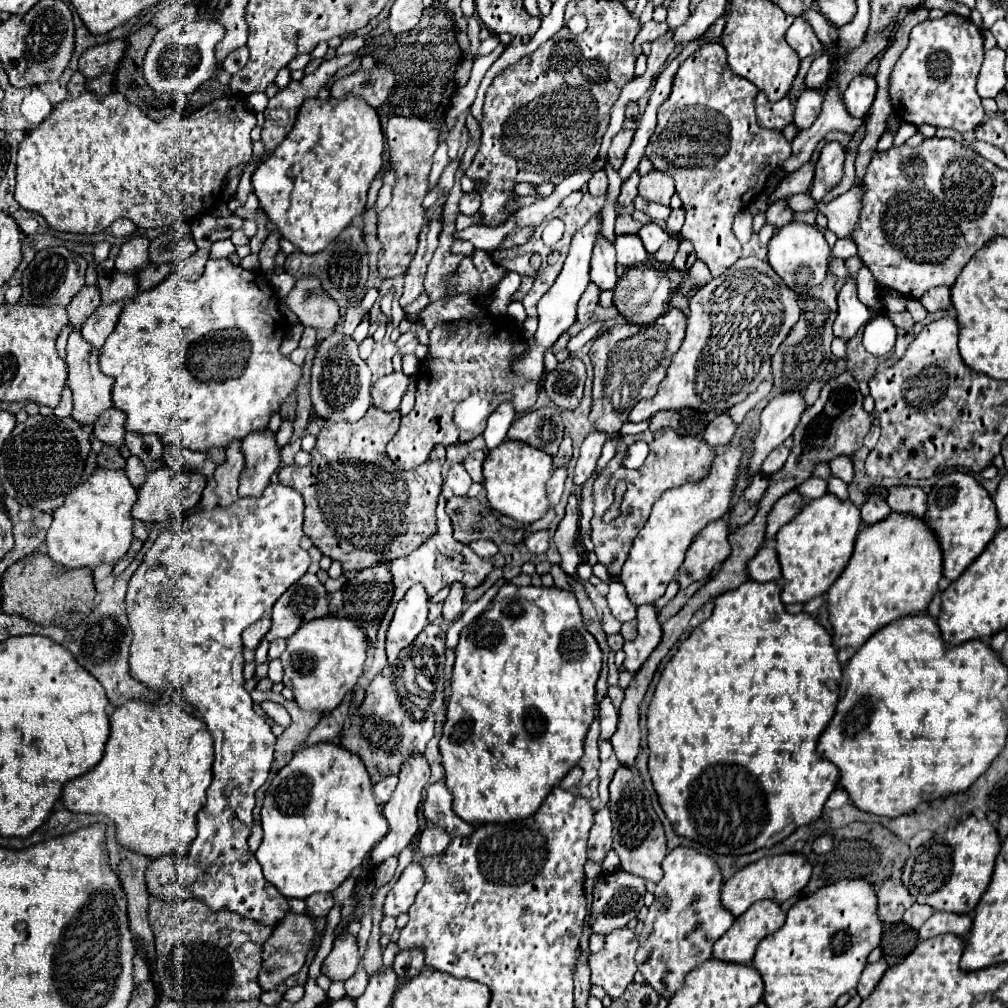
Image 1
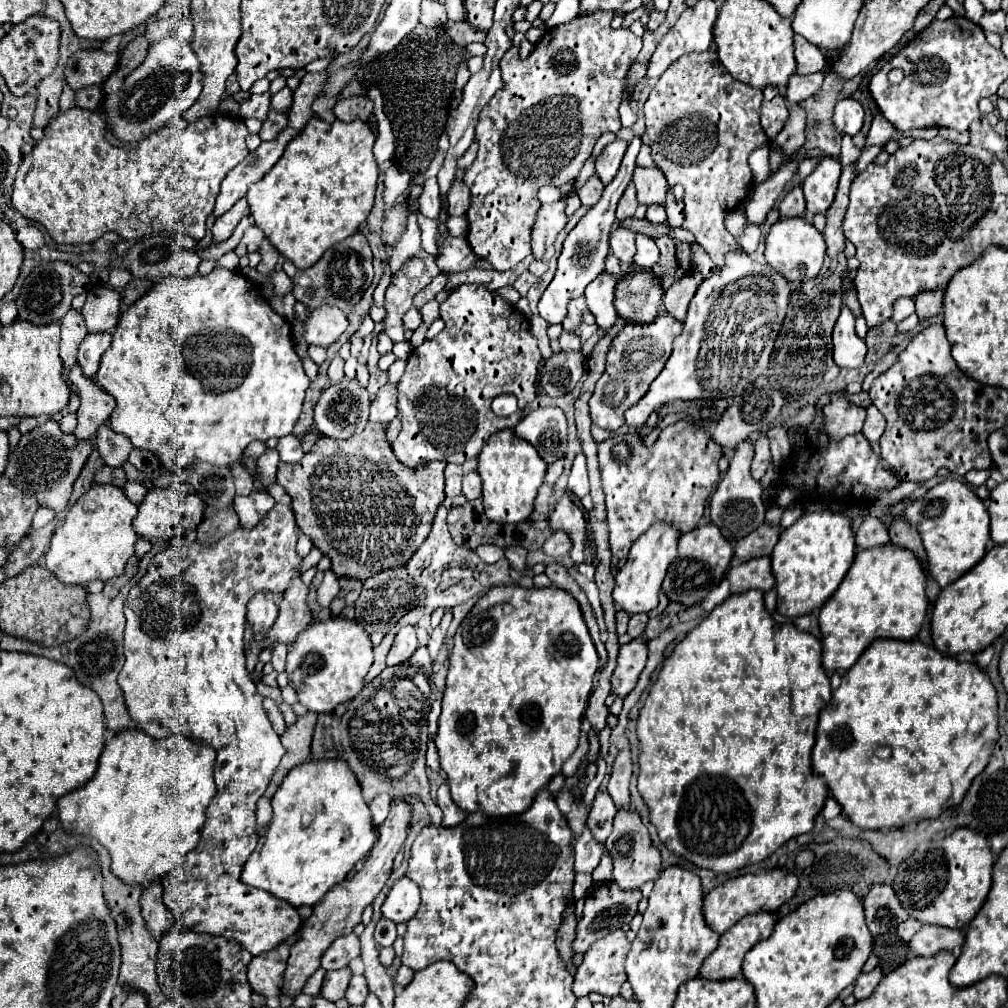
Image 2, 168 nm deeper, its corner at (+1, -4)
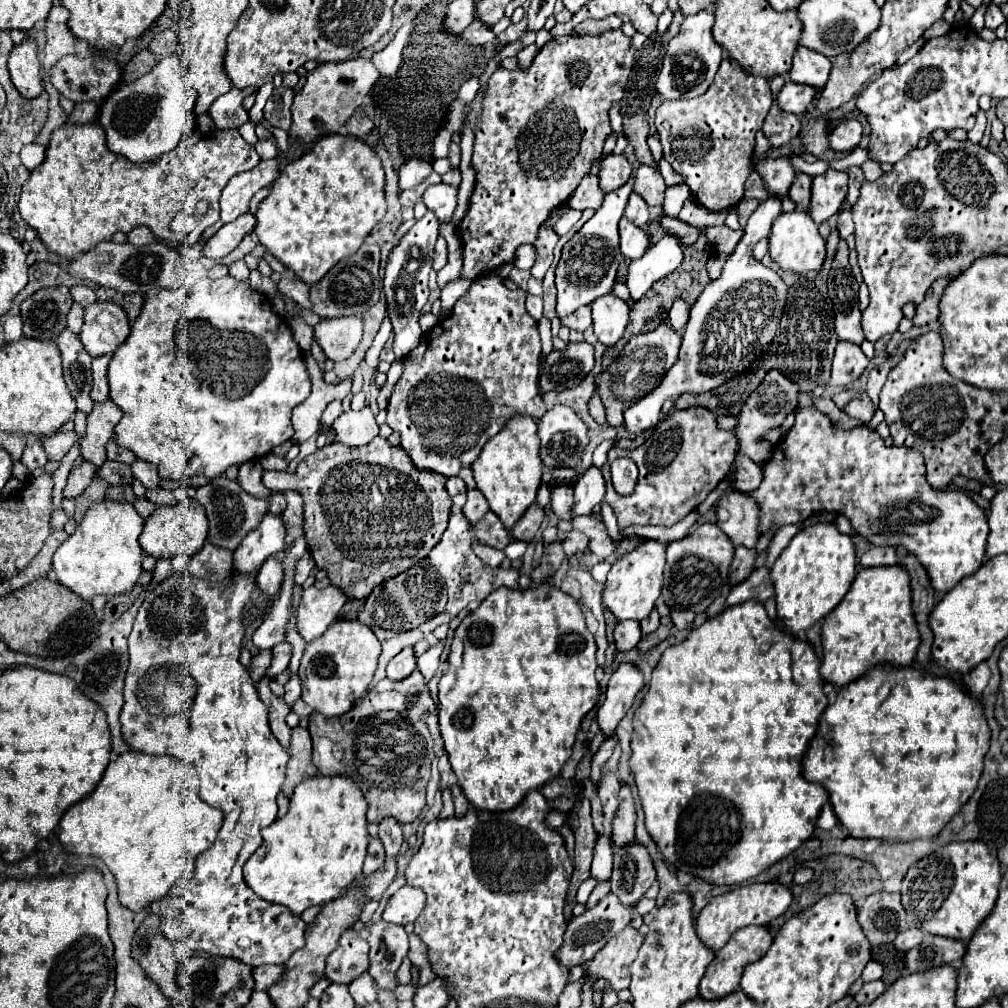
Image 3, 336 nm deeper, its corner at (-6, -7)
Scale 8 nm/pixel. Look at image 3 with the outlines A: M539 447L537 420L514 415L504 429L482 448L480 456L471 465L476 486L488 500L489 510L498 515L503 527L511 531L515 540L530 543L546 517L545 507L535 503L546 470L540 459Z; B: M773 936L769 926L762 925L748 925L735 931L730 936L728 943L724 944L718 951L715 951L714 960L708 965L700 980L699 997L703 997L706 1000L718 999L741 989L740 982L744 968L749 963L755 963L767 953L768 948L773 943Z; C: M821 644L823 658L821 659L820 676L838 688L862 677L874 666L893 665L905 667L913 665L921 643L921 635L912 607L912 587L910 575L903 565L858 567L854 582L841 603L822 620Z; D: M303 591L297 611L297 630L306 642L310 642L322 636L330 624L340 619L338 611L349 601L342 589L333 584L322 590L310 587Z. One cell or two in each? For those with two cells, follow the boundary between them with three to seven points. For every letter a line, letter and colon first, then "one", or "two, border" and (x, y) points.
A: two, border (534, 501), (521, 516), (508, 529)
B: one
C: one
D: one

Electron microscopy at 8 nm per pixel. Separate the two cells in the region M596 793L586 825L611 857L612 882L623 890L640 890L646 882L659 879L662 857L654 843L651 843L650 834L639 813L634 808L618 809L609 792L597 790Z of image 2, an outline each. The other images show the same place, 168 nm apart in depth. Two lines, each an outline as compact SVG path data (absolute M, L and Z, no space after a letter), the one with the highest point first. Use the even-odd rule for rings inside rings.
M597 790L596 793L586 825L595 839L604 845L611 834L618 806L611 799L609 792Z
M634 808L618 809L615 815L611 834L604 842L605 852L611 857L612 882L623 890L640 890L646 882L659 879L662 857L654 843L651 843L650 834Z

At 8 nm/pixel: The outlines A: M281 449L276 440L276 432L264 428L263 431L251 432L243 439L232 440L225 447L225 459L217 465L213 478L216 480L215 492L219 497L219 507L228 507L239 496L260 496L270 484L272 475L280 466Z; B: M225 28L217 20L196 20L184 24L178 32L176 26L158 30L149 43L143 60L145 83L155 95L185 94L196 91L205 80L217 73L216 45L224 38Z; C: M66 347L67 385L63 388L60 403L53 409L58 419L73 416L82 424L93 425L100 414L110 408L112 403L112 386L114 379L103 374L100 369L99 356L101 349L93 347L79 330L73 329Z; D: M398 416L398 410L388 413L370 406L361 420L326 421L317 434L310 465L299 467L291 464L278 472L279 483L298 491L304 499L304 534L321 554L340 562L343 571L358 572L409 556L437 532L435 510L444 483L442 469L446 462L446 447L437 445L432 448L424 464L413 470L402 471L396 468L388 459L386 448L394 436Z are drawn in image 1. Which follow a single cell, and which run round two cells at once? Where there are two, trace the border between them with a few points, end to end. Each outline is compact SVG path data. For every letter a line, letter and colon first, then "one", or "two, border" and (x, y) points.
A: two, border (241, 439), (240, 446), (244, 464), (239, 474), (236, 490), (239, 495)
B: one
C: two, border (67, 384), (72, 395), (71, 415)
D: one

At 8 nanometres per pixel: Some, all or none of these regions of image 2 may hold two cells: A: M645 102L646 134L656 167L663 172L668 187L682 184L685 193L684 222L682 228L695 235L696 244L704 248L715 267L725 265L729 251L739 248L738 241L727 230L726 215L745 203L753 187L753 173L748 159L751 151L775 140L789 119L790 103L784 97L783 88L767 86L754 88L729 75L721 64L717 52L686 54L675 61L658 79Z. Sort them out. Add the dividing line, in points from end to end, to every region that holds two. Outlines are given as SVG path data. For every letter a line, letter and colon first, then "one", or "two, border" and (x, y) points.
A: two, border (762, 89), (759, 123), (768, 141)

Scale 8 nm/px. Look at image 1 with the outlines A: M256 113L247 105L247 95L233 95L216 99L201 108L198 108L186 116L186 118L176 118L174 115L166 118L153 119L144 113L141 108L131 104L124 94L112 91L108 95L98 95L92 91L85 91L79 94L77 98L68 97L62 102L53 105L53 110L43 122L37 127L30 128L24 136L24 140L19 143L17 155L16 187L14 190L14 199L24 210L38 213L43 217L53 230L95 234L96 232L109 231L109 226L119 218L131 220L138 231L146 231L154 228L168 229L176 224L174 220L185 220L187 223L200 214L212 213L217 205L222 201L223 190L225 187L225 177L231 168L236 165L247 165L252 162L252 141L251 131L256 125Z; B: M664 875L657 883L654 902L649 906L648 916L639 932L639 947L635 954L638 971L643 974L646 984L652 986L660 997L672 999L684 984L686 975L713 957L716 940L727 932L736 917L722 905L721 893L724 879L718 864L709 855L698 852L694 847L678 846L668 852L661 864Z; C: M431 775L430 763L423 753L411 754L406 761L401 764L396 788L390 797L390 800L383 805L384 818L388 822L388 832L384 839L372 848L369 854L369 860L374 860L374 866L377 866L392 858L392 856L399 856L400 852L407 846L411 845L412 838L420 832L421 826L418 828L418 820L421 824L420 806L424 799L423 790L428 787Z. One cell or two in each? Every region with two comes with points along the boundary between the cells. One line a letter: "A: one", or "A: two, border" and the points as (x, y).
A: one
B: one
C: one

